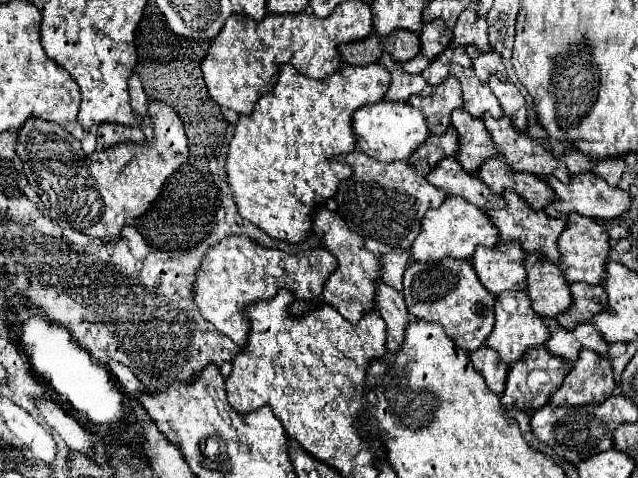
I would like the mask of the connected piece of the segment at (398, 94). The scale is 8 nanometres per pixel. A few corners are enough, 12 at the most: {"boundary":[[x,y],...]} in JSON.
{"boundary":[[388,54],[382,64],[392,74],[384,100],[408,102],[422,94],[428,82],[408,74]]}

